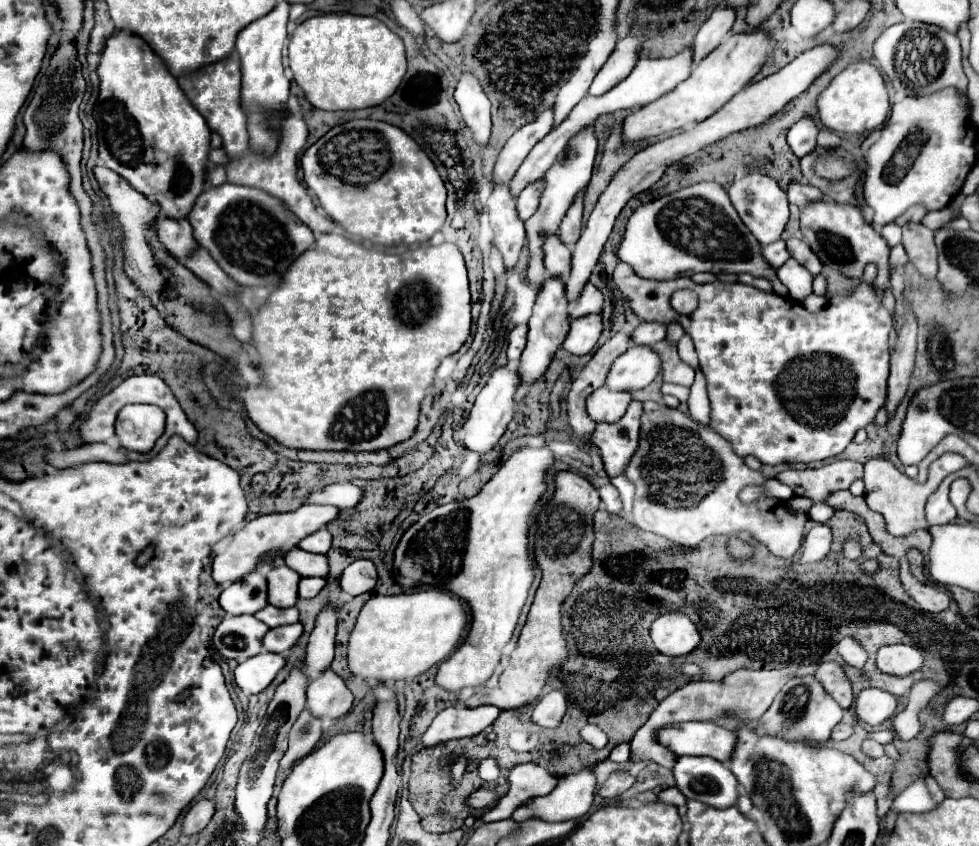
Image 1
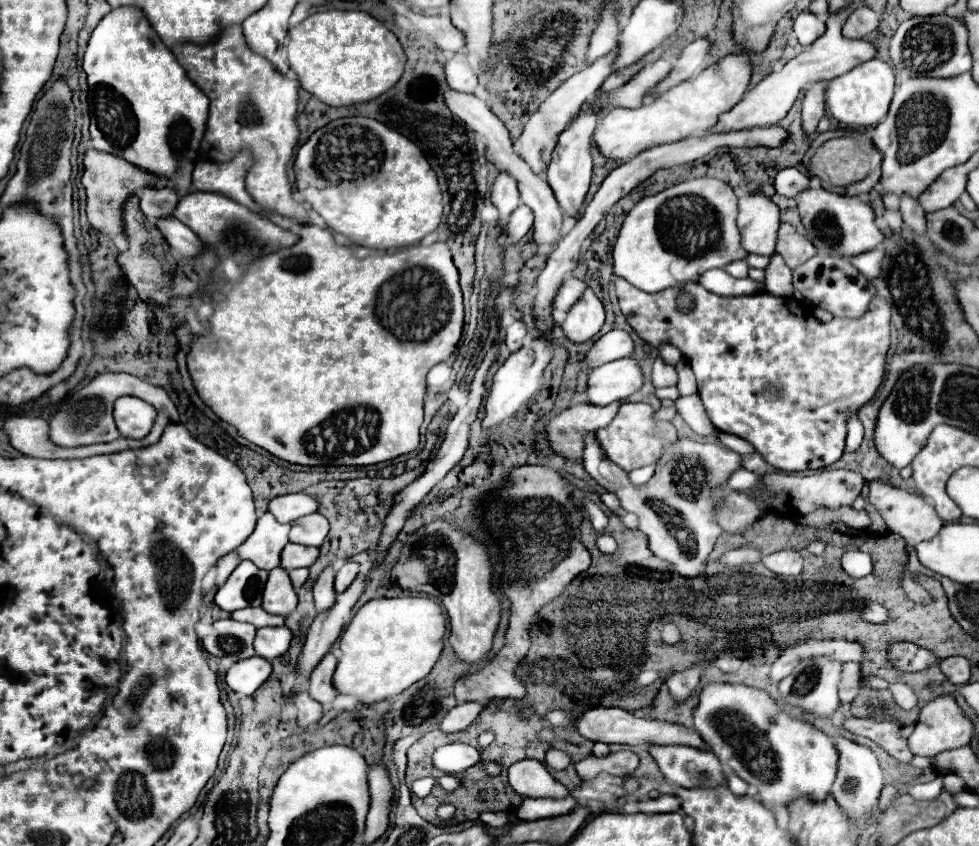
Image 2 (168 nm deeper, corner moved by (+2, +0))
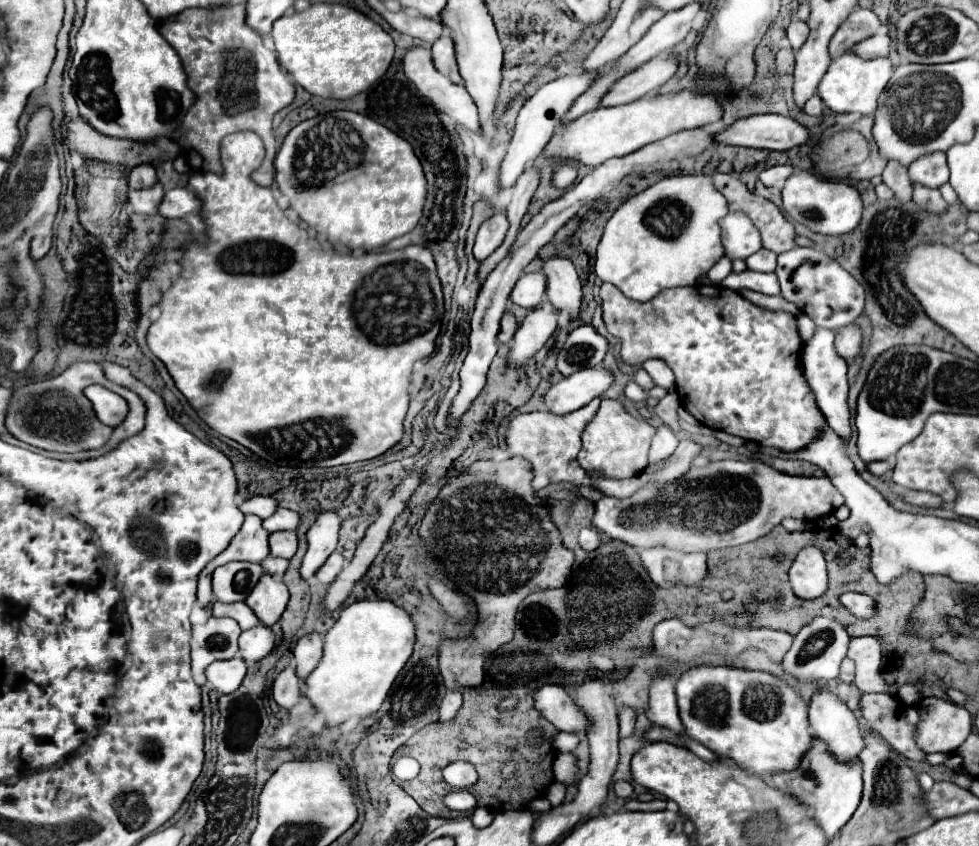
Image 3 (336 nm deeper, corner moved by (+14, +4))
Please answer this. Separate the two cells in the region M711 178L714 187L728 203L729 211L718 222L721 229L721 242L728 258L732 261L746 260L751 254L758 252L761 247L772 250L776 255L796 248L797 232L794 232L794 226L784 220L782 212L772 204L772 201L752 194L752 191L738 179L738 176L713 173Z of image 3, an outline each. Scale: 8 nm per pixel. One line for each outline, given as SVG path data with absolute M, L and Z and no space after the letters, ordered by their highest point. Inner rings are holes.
M713 173L711 174L711 178L714 182L714 187L726 198L729 211L743 211L750 217L751 223L754 223L754 227L758 228L759 235L761 235L761 247L772 250L776 255L796 248L797 232L794 232L794 226L784 220L782 212L772 204L772 201L752 194L752 191L738 179L738 176Z
M728 211L719 219L721 242L726 256L732 261L746 260L751 254L761 249L761 235L743 211Z

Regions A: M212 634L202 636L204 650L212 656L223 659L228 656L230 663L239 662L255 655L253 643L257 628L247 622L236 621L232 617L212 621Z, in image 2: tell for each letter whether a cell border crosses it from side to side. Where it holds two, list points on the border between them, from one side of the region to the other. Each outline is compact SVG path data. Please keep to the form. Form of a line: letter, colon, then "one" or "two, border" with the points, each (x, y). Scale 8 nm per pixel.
A: one

